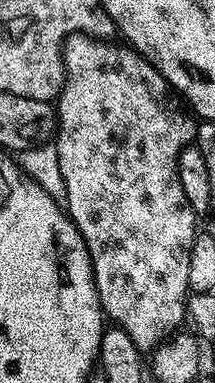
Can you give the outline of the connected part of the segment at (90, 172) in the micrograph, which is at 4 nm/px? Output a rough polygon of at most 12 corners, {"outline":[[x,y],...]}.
{"outline":[[74,33],[52,145],[102,311],[143,354],[188,316],[196,120]]}

